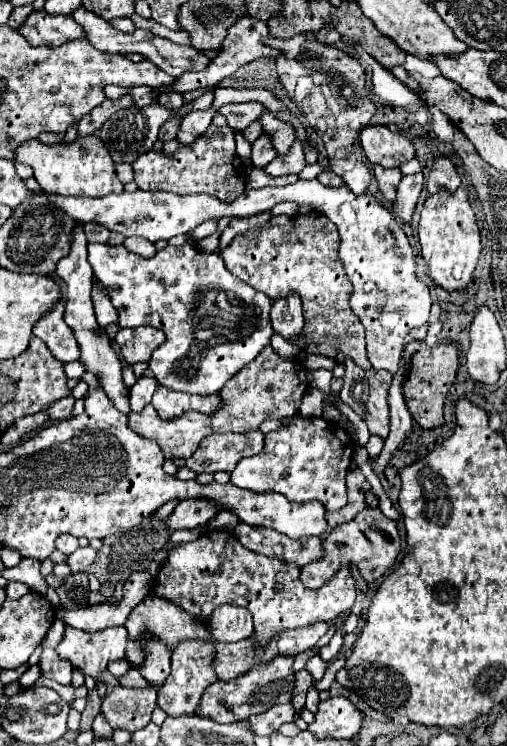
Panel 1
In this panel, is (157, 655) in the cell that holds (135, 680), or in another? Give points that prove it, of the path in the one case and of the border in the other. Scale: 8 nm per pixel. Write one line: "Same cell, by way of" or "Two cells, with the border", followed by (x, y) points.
Two cells, with the border (139, 669), (141, 677), (143, 677), (143, 679), (146, 679), (147, 681), (149, 681), (149, 683), (157, 685), (157, 687), (160, 687)

